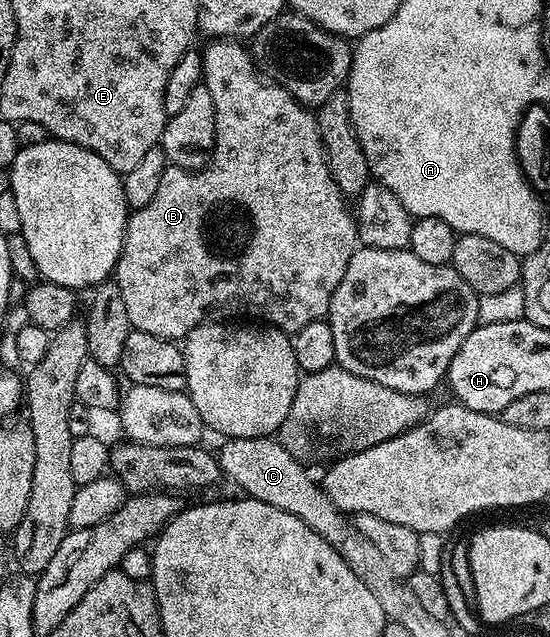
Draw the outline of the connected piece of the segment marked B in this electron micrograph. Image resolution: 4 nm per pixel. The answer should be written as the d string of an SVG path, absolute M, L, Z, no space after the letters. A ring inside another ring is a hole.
M219 38L209 45L207 50L201 51L202 80L208 92L212 92L212 104L216 104L214 153L201 170L181 170L178 166L167 165L164 176L160 176L160 188L156 188L152 204L144 204L144 208L133 211L126 221L122 255L114 268L113 277L120 293L124 295L124 308L128 311L131 327L140 332L152 332L152 336L182 340L192 332L192 328L211 320L257 320L285 330L292 336L297 330L304 328L304 324L323 321L329 315L332 292L336 292L336 284L344 280L348 260L352 260L354 251L360 246L358 220L355 211L346 207L347 195L336 184L330 165L326 162L326 149L315 111L297 102L283 86L268 84L254 65L251 51L247 47L245 50L241 41Z

